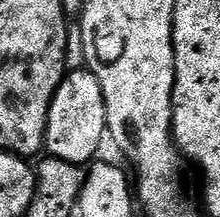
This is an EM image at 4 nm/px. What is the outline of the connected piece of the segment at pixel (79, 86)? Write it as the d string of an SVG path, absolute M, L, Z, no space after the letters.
M69 70L60 77L47 108L45 150L48 155L76 164L84 164L83 162L87 161L90 163L91 153L98 148L99 141L107 134L105 100L101 84L97 84L97 76L93 76L90 70Z

